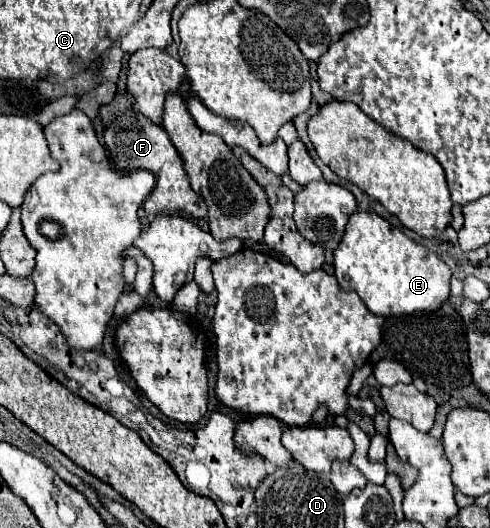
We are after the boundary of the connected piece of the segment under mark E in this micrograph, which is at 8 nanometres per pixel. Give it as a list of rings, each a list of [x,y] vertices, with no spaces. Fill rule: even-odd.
[[[373,211],[349,217],[345,235],[333,251],[333,271],[345,291],[355,291],[371,313],[383,317],[437,311],[449,299],[451,269],[445,261]]]

